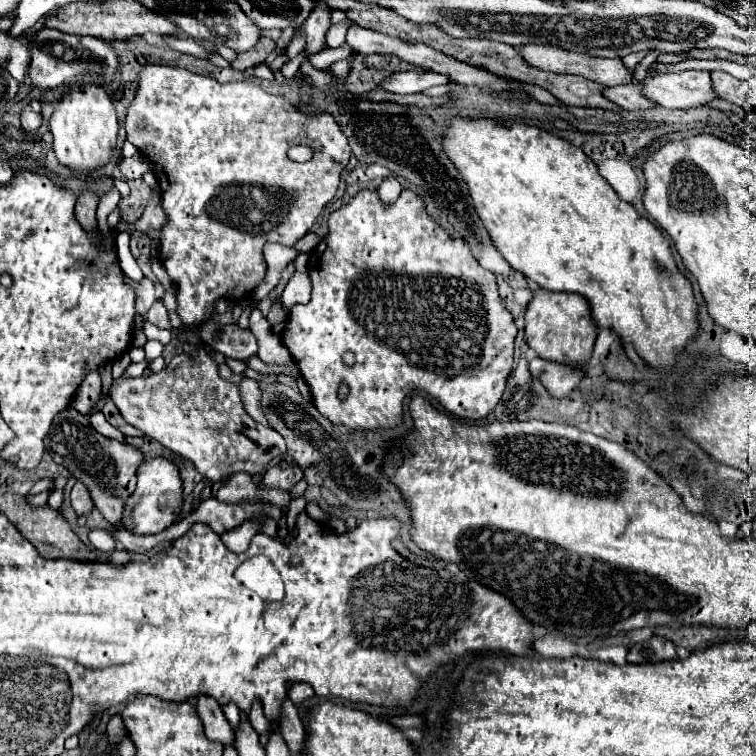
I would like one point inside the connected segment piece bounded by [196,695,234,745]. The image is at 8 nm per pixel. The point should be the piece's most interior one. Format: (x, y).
(216, 726)

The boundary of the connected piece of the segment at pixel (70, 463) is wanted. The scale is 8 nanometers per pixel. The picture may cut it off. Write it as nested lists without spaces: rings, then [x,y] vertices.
[[[72,405],[56,417],[48,437],[44,439],[44,445],[56,463],[64,465],[70,471],[70,475],[74,475],[78,481],[82,481],[90,489],[94,505],[98,507],[102,517],[112,527],[122,527],[126,499],[136,489],[136,471],[140,463],[144,461],[142,451],[132,445],[126,445],[96,433],[90,427],[88,419],[82,417]]]

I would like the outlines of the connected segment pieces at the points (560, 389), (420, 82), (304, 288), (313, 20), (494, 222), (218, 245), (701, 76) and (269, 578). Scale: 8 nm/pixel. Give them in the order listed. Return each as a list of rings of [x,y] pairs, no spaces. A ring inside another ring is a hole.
[[[534,357],[530,361],[530,369],[532,373],[536,373],[536,377],[540,377],[540,381],[552,393],[552,397],[558,399],[566,397],[572,389],[576,389],[586,373],[586,369],[582,367],[576,369],[570,365],[560,365],[556,361],[544,361],[542,357]]]
[[[404,71],[404,73],[396,73],[396,77],[390,77],[384,83],[384,89],[398,95],[414,95],[444,83],[450,83],[450,77],[436,71]]]
[[[294,273],[282,293],[282,305],[288,309],[294,303],[310,301],[310,281],[306,273]]]
[[[316,1],[310,17],[304,21],[302,31],[306,33],[306,53],[308,57],[322,51],[326,47],[324,35],[330,29],[332,21],[330,21],[330,7],[324,1]]]
[[[452,117],[442,143],[444,143],[444,153],[450,157],[450,161],[456,167],[456,171],[466,181],[470,197],[474,201],[474,209],[476,209],[480,221],[484,223],[484,227],[488,229],[496,249],[500,251],[500,255],[516,271],[520,271],[528,279],[536,281],[542,289],[568,291],[568,293],[584,295],[588,299],[588,303],[590,303],[590,309],[592,309],[592,315],[594,315],[594,321],[596,321],[598,329],[604,329],[604,327],[614,329],[622,341],[628,341],[628,343],[634,345],[636,353],[646,363],[662,369],[662,371],[668,371],[672,367],[672,363],[676,359],[676,353],[682,351],[684,345],[692,337],[696,337],[696,329],[698,329],[698,323],[696,323],[696,301],[694,301],[692,285],[678,271],[666,237],[648,219],[640,217],[630,203],[624,203],[624,201],[620,201],[620,197],[616,197],[616,191],[608,185],[608,181],[604,181],[600,177],[600,173],[596,169],[596,163],[580,147],[576,147],[576,145],[572,145],[572,143],[568,143],[568,141],[564,141],[564,139],[560,139],[560,137],[548,133],[548,131],[542,131],[538,127],[528,127],[524,123],[514,123],[510,127],[504,127],[504,125],[494,123],[492,119],[470,119],[470,117]]]
[[[146,65],[140,75],[138,75],[138,91],[134,101],[128,107],[126,113],[126,139],[138,147],[138,151],[152,163],[152,171],[158,179],[160,193],[162,193],[162,207],[168,213],[168,223],[162,231],[160,239],[160,259],[168,271],[168,275],[178,283],[178,315],[186,327],[192,327],[212,315],[212,303],[220,297],[230,297],[234,301],[250,297],[250,289],[254,289],[266,275],[266,263],[262,257],[262,247],[266,243],[282,243],[292,247],[298,239],[302,239],[310,227],[314,225],[316,217],[322,213],[324,205],[336,195],[338,183],[340,183],[340,173],[348,165],[350,159],[350,145],[346,135],[340,131],[336,119],[326,113],[326,111],[316,111],[316,113],[304,113],[296,105],[292,105],[286,97],[280,95],[270,95],[258,85],[250,81],[240,81],[240,83],[218,83],[216,79],[208,75],[198,75],[182,67],[168,67],[168,65]],[[294,145],[306,145],[314,151],[312,159],[306,163],[296,163],[288,159],[288,149]]]
[[[708,71],[656,73],[654,77],[644,77],[642,95],[666,109],[702,107],[716,97]]]
[[[264,555],[252,557],[248,561],[250,563],[244,561],[244,565],[240,565],[236,569],[236,579],[265,601],[274,602],[283,599],[285,595],[284,583],[271,561]]]

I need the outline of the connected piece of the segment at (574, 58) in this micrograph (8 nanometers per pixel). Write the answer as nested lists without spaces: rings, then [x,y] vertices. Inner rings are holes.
[[[520,45],[520,55],[522,59],[532,65],[538,67],[542,71],[550,71],[550,73],[558,73],[558,75],[580,75],[584,79],[592,79],[594,83],[600,83],[604,87],[612,87],[612,85],[630,85],[634,83],[634,73],[622,63],[622,59],[606,59],[606,57],[590,57],[584,53],[572,53],[566,49],[560,49],[556,45]]]

